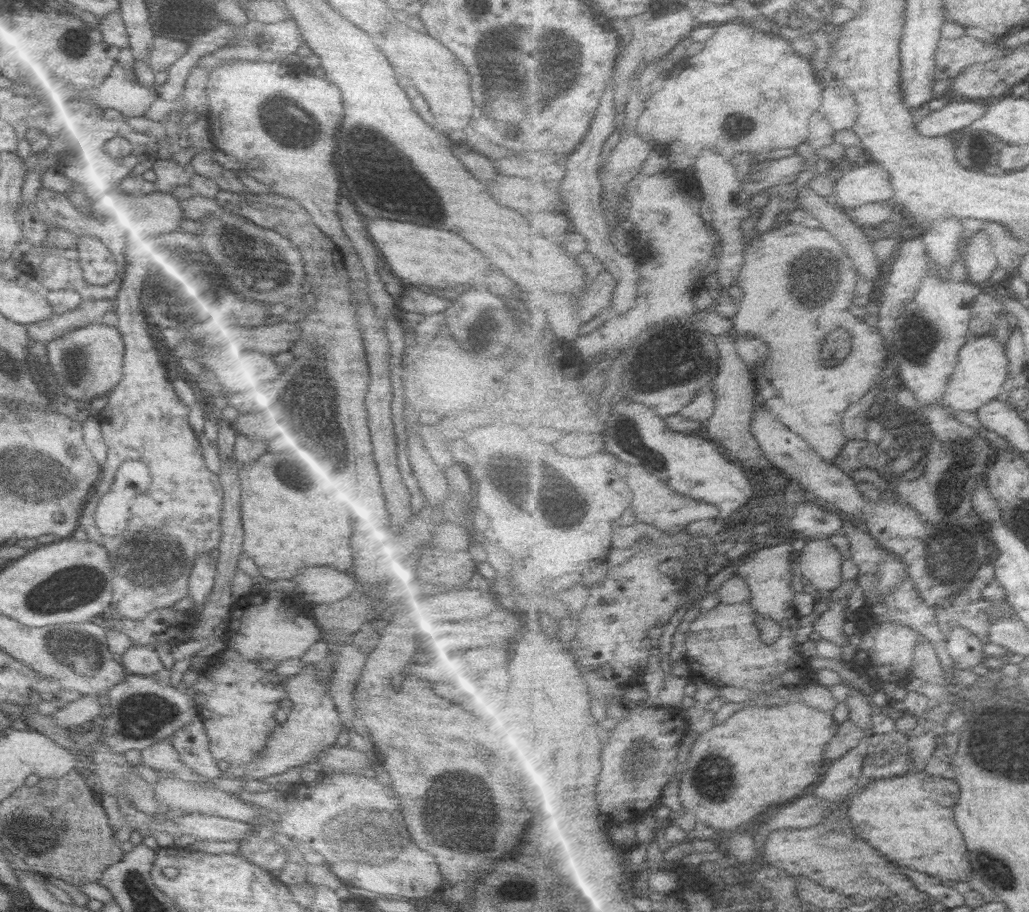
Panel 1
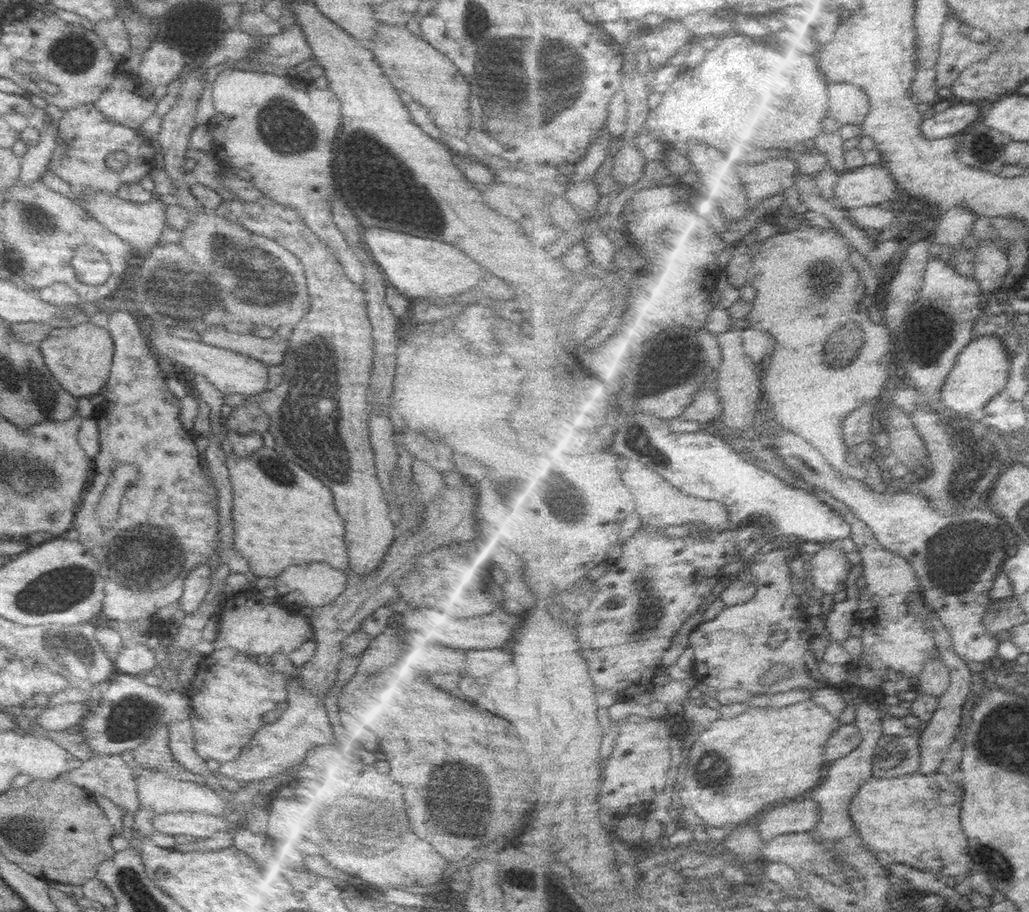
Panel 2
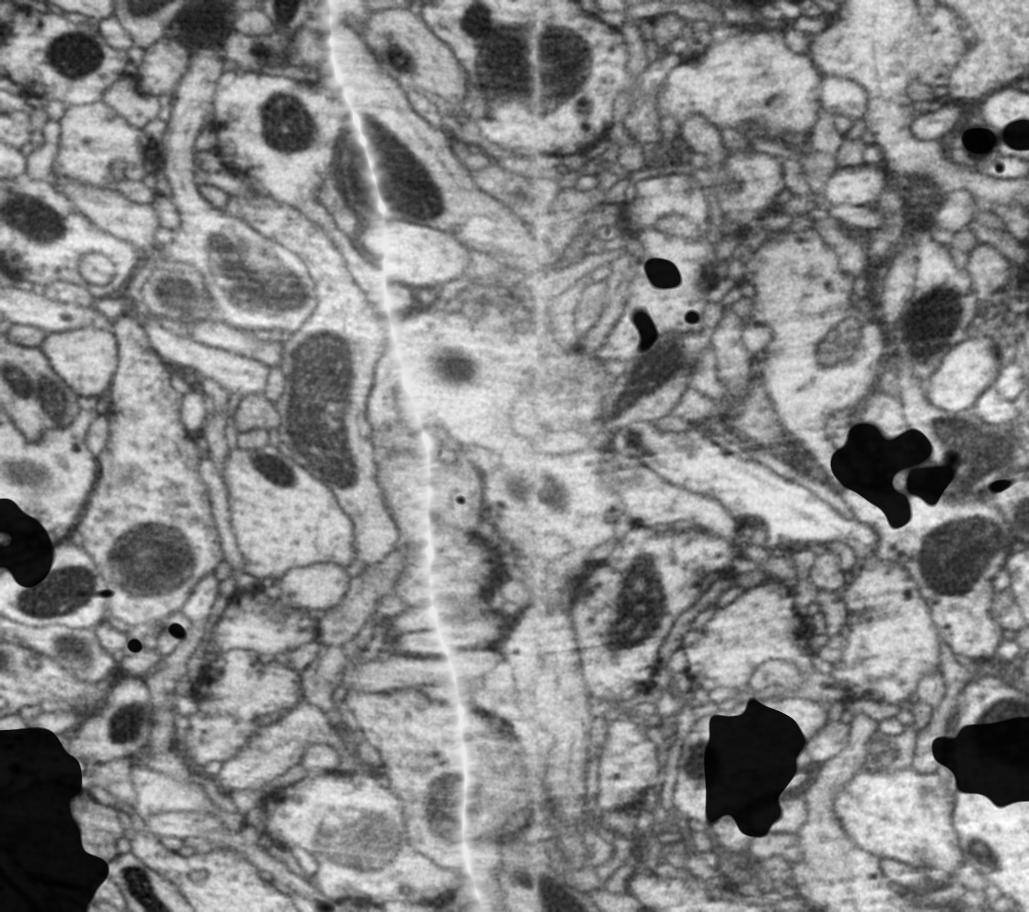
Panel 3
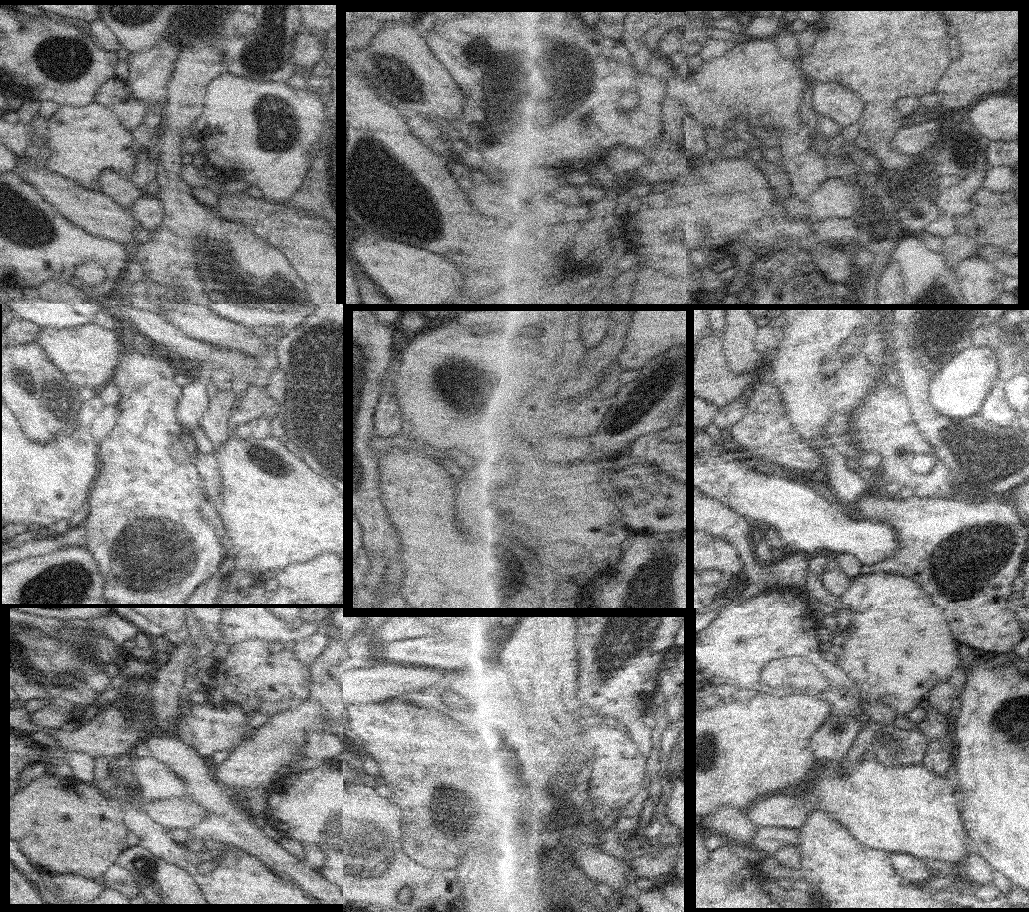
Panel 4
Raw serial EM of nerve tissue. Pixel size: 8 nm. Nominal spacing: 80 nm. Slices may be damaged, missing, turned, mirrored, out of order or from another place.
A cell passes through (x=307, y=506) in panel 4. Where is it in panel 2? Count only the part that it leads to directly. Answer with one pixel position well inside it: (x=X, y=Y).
(x=283, y=516)

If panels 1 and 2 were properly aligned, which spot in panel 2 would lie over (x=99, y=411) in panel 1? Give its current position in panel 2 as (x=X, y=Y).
(x=92, y=410)

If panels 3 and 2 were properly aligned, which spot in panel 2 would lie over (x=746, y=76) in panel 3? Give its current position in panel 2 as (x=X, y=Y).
(x=744, y=89)

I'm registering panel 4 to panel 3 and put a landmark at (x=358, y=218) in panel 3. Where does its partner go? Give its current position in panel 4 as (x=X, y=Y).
(x=358, y=229)

